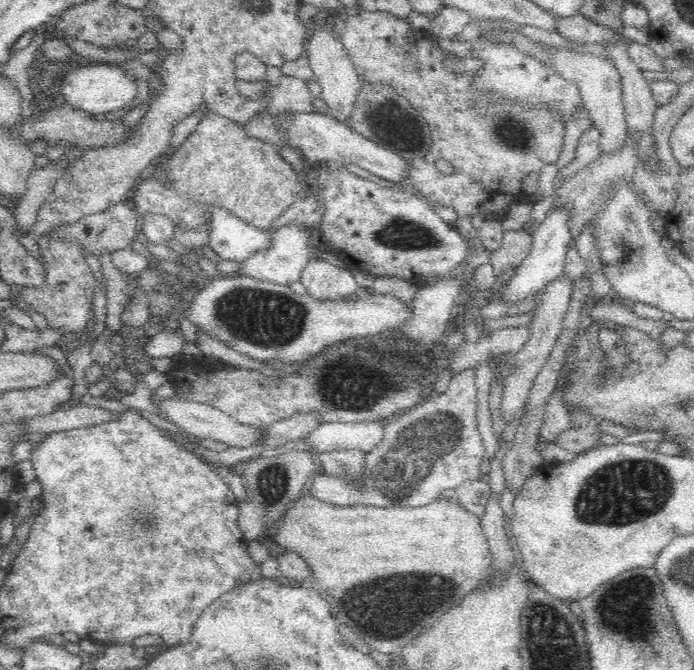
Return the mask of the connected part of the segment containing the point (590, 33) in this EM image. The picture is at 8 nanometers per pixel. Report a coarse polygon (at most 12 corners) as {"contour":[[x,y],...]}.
{"contour":[[575,15],[558,19],[556,30],[574,42],[614,44],[610,27]]}

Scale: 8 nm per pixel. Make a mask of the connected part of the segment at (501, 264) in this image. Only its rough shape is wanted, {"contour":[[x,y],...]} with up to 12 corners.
{"contour":[[504,232],[491,253],[494,272],[520,266],[530,254],[532,233]]}

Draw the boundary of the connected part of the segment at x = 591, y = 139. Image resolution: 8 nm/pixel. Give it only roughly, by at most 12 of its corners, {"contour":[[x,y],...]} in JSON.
{"contour":[[592,126],[580,137],[574,160],[559,170],[562,182],[602,154],[600,131]]}

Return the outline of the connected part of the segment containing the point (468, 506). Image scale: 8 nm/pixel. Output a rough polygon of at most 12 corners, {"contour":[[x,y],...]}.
{"contour":[[486,478],[455,489],[462,508],[482,517],[493,496]]}

